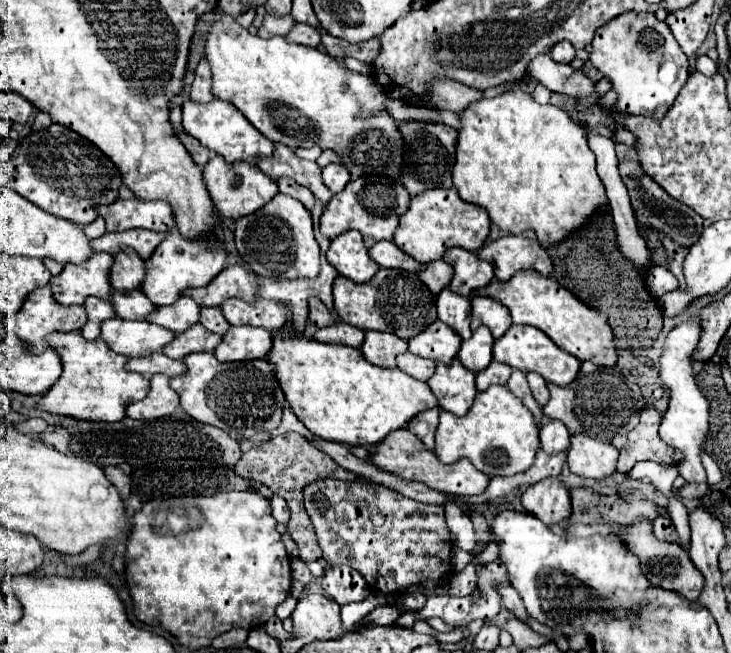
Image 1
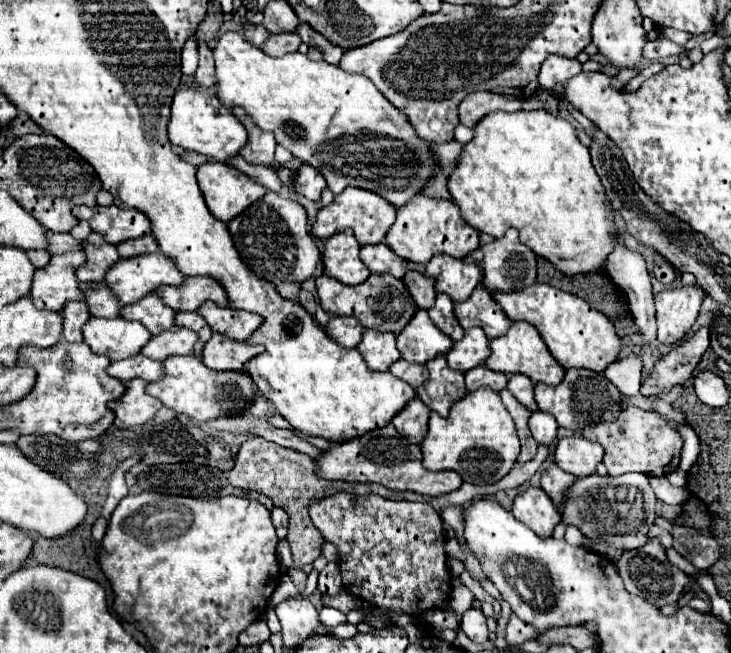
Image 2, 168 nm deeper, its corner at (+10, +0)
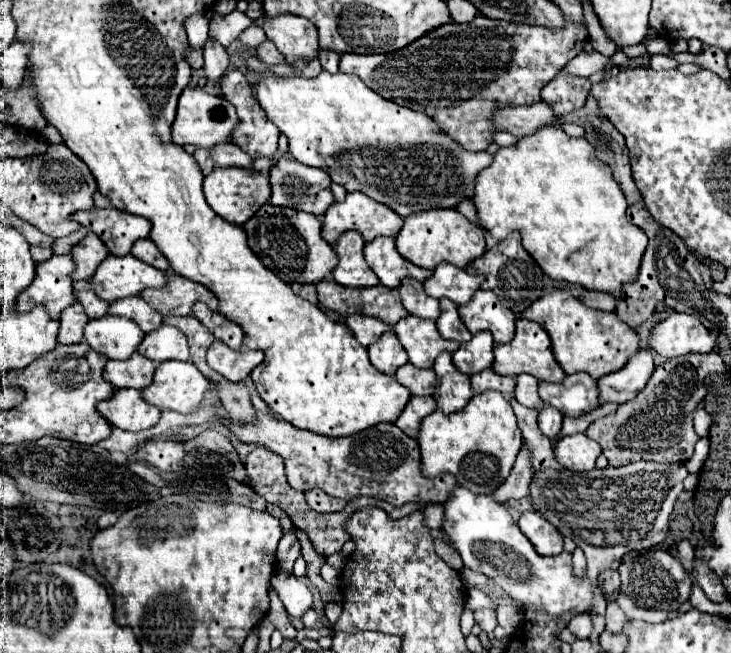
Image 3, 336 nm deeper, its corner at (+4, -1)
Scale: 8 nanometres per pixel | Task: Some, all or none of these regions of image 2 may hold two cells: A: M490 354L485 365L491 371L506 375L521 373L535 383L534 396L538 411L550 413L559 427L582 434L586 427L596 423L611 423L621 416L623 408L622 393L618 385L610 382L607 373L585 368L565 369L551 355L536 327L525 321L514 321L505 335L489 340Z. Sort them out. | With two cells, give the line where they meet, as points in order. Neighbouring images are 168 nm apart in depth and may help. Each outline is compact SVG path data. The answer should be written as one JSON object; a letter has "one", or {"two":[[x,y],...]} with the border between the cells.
{"A":{"two":[[566,370],[561,380],[554,385],[545,382],[537,382],[535,384]]}}

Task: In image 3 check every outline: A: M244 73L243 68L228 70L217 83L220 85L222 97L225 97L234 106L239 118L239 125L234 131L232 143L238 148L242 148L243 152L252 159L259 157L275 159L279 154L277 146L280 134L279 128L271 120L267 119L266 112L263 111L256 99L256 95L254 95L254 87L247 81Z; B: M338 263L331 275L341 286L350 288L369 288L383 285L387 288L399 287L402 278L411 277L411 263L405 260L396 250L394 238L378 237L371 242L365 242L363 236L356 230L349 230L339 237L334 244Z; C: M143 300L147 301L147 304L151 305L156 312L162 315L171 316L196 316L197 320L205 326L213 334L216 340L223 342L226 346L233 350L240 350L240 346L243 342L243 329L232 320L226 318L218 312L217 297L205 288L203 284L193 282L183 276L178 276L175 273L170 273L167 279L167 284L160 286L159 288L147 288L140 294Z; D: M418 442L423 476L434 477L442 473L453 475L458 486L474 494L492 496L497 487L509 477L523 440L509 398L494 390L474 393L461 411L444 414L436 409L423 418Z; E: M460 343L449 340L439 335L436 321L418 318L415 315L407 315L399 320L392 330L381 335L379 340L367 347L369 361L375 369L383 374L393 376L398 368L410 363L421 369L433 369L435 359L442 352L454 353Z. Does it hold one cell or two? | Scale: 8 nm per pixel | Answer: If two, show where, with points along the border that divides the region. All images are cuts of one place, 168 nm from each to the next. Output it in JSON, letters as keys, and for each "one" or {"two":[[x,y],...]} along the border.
{"A":"one","B":{"two":[[366,242],[363,246],[364,261],[380,284]]},"C":{"two":[[217,311],[210,309],[201,301],[196,302],[191,307],[192,314]]},"D":"one","E":{"two":[[392,328],[407,354],[408,362]]}}

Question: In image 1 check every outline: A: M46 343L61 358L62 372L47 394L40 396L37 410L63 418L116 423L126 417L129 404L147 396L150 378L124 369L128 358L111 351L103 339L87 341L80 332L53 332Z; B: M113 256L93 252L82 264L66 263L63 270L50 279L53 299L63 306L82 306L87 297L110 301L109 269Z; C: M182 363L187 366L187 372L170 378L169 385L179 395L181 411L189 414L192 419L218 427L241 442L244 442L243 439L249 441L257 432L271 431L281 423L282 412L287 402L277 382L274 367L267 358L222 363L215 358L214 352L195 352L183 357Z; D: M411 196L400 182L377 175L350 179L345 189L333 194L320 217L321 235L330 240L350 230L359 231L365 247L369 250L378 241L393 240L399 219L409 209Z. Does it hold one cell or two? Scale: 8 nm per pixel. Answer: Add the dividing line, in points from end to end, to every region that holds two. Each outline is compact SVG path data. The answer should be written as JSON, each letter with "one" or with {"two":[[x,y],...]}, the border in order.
{"A":"one","B":"one","C":"one","D":"one"}

